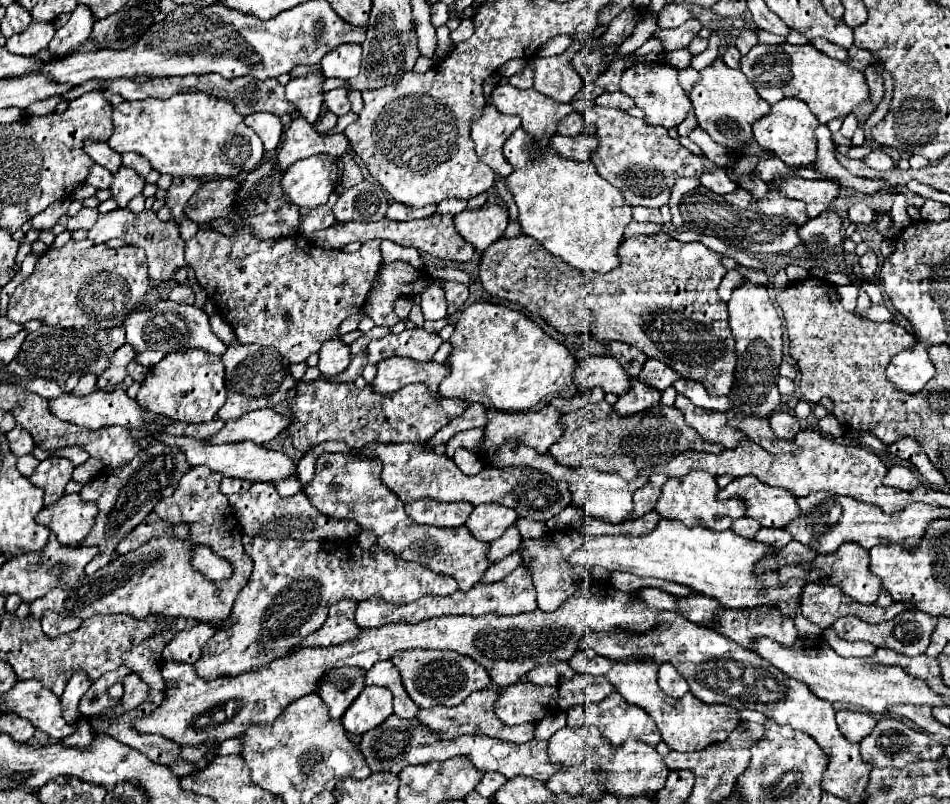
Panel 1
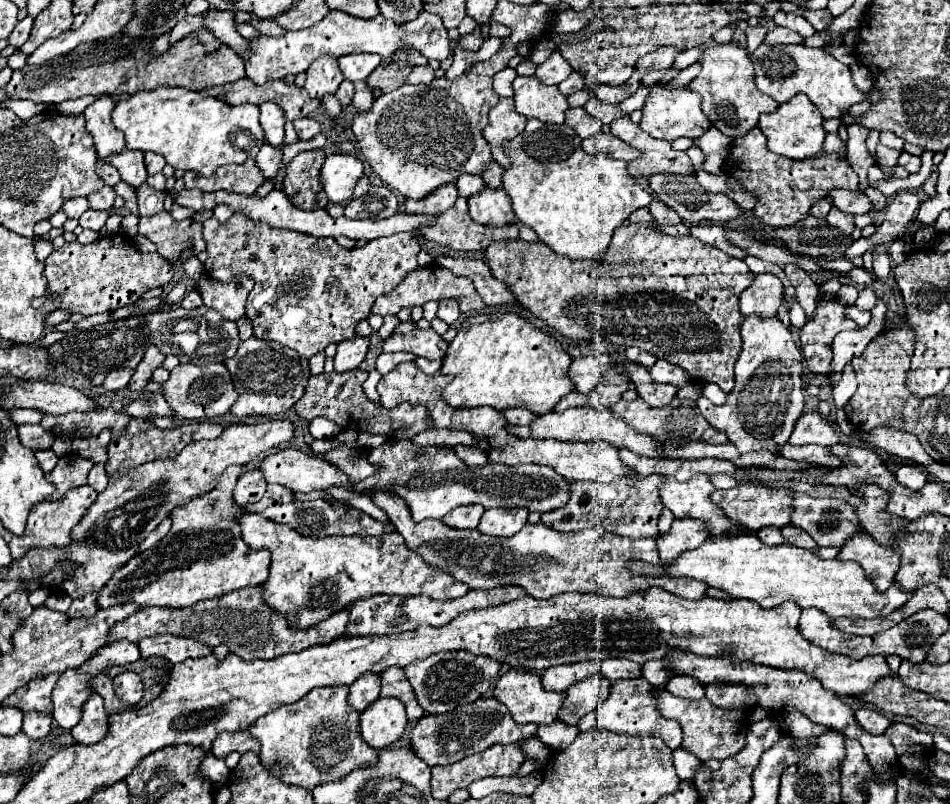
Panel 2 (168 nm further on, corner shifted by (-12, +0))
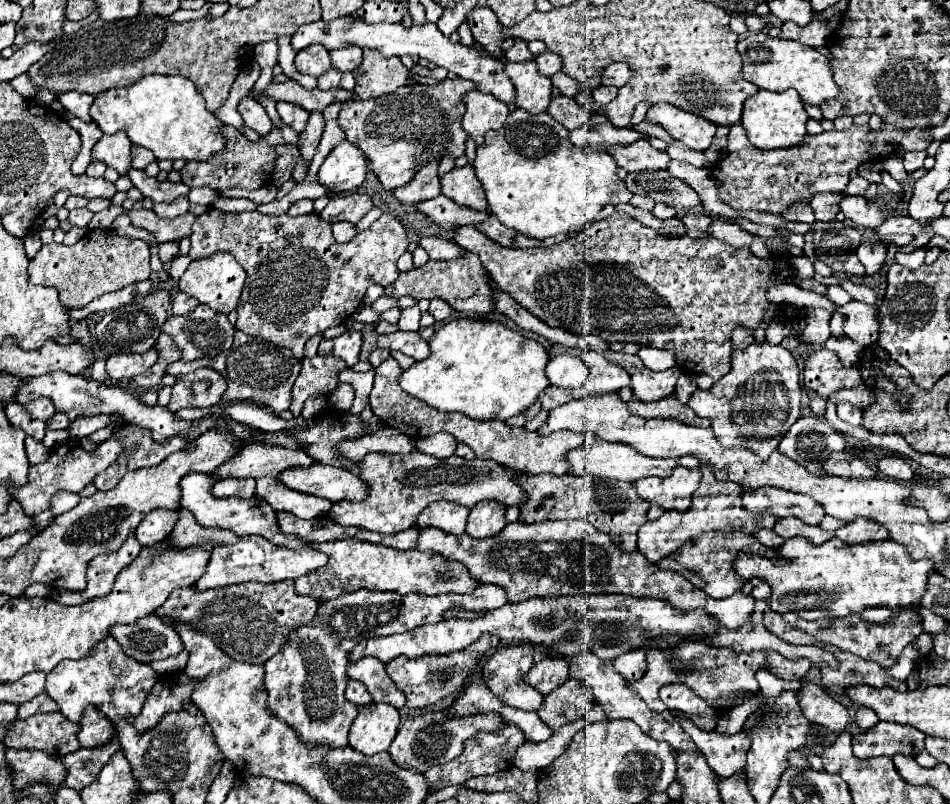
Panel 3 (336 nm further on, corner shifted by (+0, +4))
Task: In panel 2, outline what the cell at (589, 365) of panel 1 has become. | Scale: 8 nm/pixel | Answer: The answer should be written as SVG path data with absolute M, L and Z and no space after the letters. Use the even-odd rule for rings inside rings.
M595 354L595 356L573 360L569 368L569 376L575 388L587 394L601 382L603 374L613 372L613 370L615 370L615 360L609 354Z

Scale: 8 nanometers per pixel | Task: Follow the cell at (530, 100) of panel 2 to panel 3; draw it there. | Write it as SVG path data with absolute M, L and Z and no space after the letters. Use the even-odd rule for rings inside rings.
M535 60L525 62L507 62L505 74L513 80L517 90L517 106L539 114L547 110L547 104L552 98L552 84L550 78L539 74Z

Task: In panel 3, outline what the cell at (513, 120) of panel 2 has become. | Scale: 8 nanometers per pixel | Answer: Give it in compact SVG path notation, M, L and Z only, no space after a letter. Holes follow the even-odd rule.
M479 90L463 94L463 104L465 104L465 116L461 124L477 146L485 142L487 130L499 128L509 116L509 108L501 100L495 100L491 94L481 94Z

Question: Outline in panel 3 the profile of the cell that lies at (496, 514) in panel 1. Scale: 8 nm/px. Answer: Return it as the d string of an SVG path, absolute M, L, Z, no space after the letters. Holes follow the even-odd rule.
M483 502L471 508L469 522L467 522L467 534L471 538L483 540L487 536L495 536L503 530L505 522L505 506L495 502Z

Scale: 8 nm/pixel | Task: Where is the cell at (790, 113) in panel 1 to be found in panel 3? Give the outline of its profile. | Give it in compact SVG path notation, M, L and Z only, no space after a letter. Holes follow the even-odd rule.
M759 90L755 96L745 100L741 126L745 128L747 138L751 140L751 144L755 144L755 148L773 150L773 148L797 146L805 136L807 120L809 120L809 116L795 90L785 90L785 92Z

